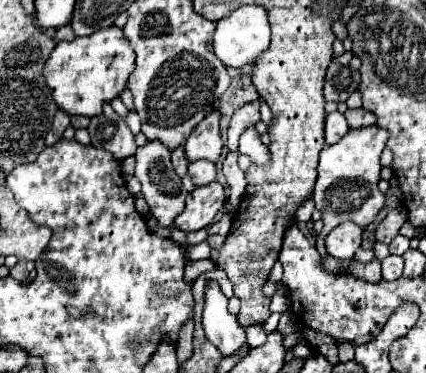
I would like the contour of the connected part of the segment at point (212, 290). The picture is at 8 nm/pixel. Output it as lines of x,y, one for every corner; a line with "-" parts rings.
210,281
206,287
202,325
206,339
216,345
222,357
232,357
246,345
246,333
238,325
236,317
228,313
228,301
214,281

